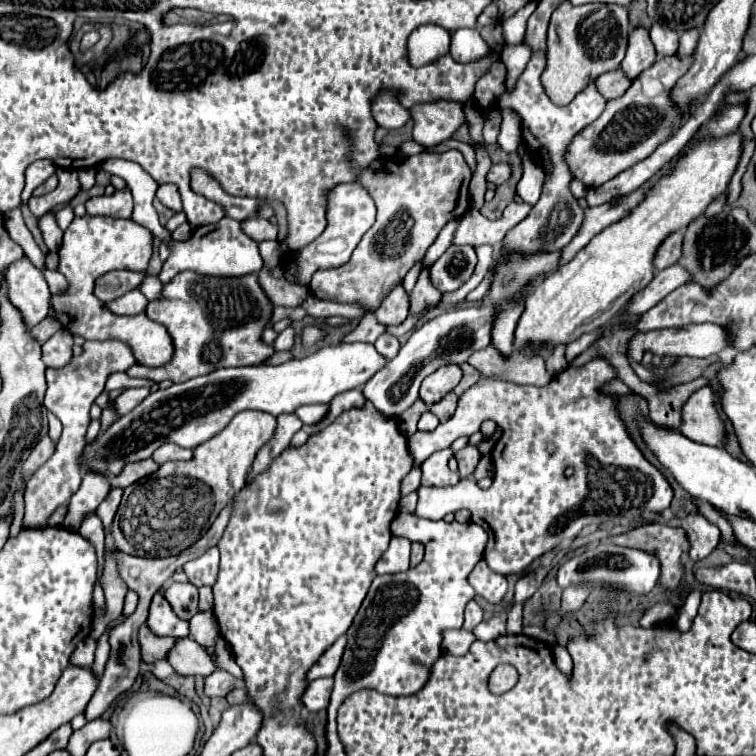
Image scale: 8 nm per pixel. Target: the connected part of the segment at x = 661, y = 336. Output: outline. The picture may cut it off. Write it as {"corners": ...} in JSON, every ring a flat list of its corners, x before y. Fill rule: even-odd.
{"corners":[[689,324,681,328,663,328,663,330,651,330,651,332,637,332,633,338,627,342,627,358,641,362,645,352,651,352,655,356,697,356,697,358,707,358,717,354,729,346,729,332,717,324]]}

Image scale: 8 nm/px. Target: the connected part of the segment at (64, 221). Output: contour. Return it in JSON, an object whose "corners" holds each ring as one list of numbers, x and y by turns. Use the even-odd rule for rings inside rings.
{"corners":[[63,206,61,210,55,212,55,220,57,220,57,226,61,230,65,230,71,224,71,220,73,220,73,208,71,206]]}

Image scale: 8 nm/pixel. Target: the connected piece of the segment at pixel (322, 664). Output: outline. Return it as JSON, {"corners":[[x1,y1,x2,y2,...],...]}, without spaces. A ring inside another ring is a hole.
{"corners":[[341,636,333,646,329,646,329,650,325,650,325,654,317,660,317,666,313,666,313,670,309,670,307,674,307,682,313,682,317,678,323,678,323,676,333,676,339,662,341,662,341,654,343,654,343,648,345,648,345,636]]}

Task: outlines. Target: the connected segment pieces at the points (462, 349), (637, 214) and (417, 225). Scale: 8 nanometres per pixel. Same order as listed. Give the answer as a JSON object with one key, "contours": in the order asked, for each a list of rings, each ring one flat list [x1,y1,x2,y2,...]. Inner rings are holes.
{"contours":[[[483,304,477,308,473,306,473,308,441,312,435,318,423,322,411,334,407,344,401,346,399,354,381,370,381,374,375,374,375,378,371,378,365,384,363,388,365,396,383,414,399,418,419,398,419,386,429,374,433,374,439,366,445,364,463,364,473,352,483,350,491,344,491,330,495,320,497,320,497,308,493,304]],[[731,134,729,138,711,138,691,148,669,176,665,176,645,200,623,220,611,224,599,232,569,264,547,276,527,296,525,310,515,330,515,350,529,344,547,342,549,348,555,344,569,344,581,334,605,326,625,302,639,290,643,290,653,278,653,256,661,240,685,228,693,218,701,216,709,202,727,190,727,184,737,168,741,156,741,136]],[[447,150,443,154,421,152,417,156,407,156,401,162,392,157,382,157,376,165,377,162,372,162,367,170,357,174,357,182,369,190,377,206,375,224,361,238,345,266,319,270,309,284,309,290,317,298,341,304,361,304,367,308,367,314,375,314,389,290,393,290,403,280,415,260,425,256,439,230,451,218,457,218,469,210,467,188,473,174,459,150],[463,182,465,200,459,202]]]}

